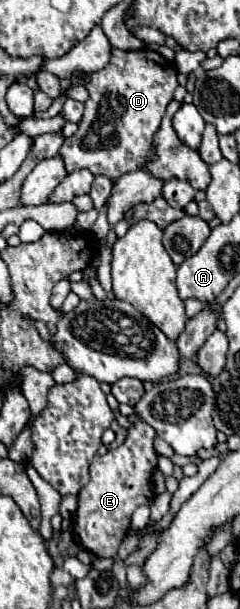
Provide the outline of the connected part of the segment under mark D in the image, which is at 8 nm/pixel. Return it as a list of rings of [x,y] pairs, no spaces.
[[[113,48],[109,66],[87,76],[89,100],[85,102],[85,114],[79,122],[79,130],[61,144],[59,156],[63,158],[67,172],[87,168],[93,174],[105,174],[111,180],[117,180],[155,158],[151,152],[153,134],[161,124],[167,104],[173,100],[177,68],[151,48],[137,52]]]

